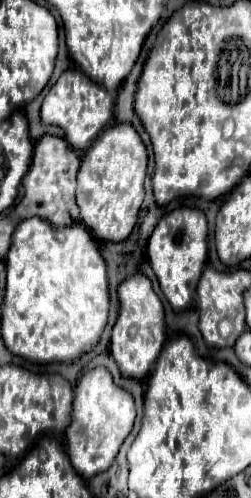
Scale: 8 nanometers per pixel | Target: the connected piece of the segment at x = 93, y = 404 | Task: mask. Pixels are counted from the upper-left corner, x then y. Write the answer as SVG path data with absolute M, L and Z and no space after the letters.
M97 366L85 372L73 390L71 424L65 430L67 452L73 468L83 478L91 478L93 474L105 472L113 464L119 446L131 432L133 422L135 422L135 400L127 390L119 388L113 382L109 370L105 370L105 366Z

